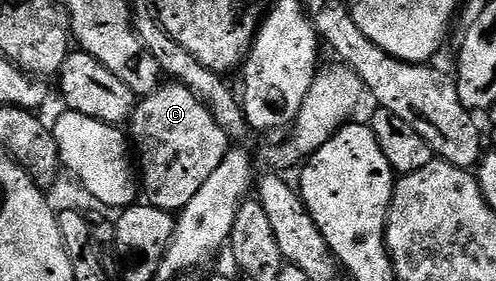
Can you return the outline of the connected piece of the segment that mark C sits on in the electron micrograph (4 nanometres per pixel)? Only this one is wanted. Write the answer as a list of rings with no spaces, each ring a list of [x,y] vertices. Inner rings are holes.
[[[174,81],[164,82],[151,95],[142,96],[136,102],[129,120],[129,143],[137,156],[137,171],[141,176],[141,191],[146,202],[162,211],[178,213],[182,211],[197,189],[209,181],[209,176],[216,171],[217,165],[226,157],[229,150],[229,137],[221,125],[215,123],[211,110],[199,100],[185,85]]]

